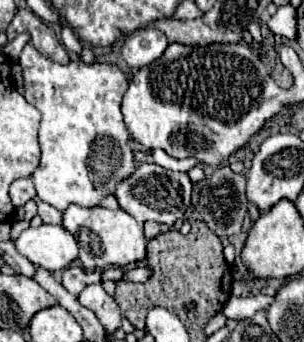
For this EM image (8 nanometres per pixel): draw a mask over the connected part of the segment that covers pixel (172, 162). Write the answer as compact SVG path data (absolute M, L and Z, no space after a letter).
M150 150L148 154L136 152L136 160L138 160L138 162L154 162L154 164L160 164L160 166L164 166L164 168L178 170L178 160L176 160L176 158L170 158L164 150Z

